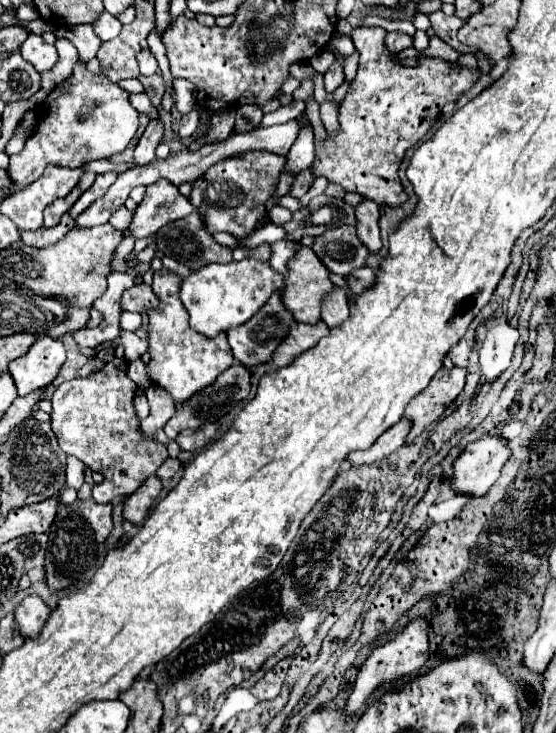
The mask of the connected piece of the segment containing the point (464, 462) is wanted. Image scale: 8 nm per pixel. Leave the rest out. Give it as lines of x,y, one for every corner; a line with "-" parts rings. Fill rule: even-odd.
483,436
467,444
455,462
453,488
461,494
483,496
495,484
511,450
501,436

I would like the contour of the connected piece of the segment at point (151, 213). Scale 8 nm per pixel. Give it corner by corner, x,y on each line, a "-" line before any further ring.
161,178
155,184
147,186
145,198
137,206
137,212
125,236
133,234
135,238
149,238
167,222
185,218
189,214
199,214
203,218
201,210
191,206
191,202
177,190
177,186

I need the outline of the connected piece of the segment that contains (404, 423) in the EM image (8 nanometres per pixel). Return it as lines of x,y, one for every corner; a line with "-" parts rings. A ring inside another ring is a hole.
403,416
401,422
397,422
397,426
391,426
385,434
381,434
381,438
377,438
377,442
363,452
351,452
347,456
347,464
351,468
359,468
365,464
375,464
381,462
383,458
387,458
389,454
393,454
395,450
399,450
405,444
405,438
411,430
411,422

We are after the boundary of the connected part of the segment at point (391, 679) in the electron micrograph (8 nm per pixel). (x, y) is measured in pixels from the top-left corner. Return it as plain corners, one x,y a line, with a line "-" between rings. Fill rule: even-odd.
415,620
401,634
397,634
395,640
391,640
391,642
387,642
383,646
377,646
373,650
373,654
367,658
367,662
363,664
363,668
361,668
361,672
357,676
357,682
353,686
351,696
347,698
345,716
353,716
355,712
359,712
365,706
365,702
369,700
369,696
379,686
395,684
403,676
411,676
411,674
417,674
421,670
421,666
429,660
429,642
427,642
427,630
425,628
427,628
425,620

